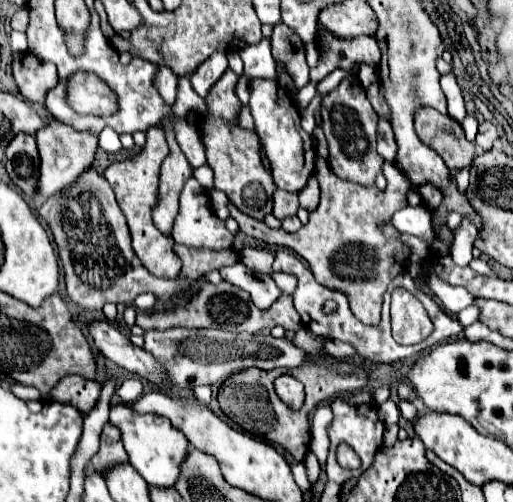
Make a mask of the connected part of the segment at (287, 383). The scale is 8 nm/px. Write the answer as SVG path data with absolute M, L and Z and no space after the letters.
M279 375L275 379L275 393L279 395L279 399L285 401L285 405L291 405L291 409L301 409L303 401L305 401L303 385L293 377Z

